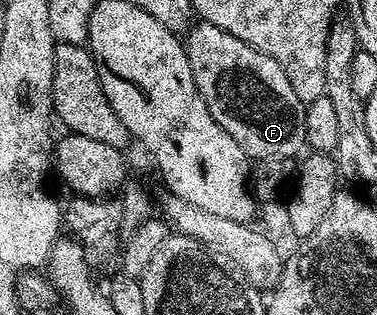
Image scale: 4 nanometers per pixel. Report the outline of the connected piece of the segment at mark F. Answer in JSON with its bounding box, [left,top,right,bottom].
[187,20,306,160]

